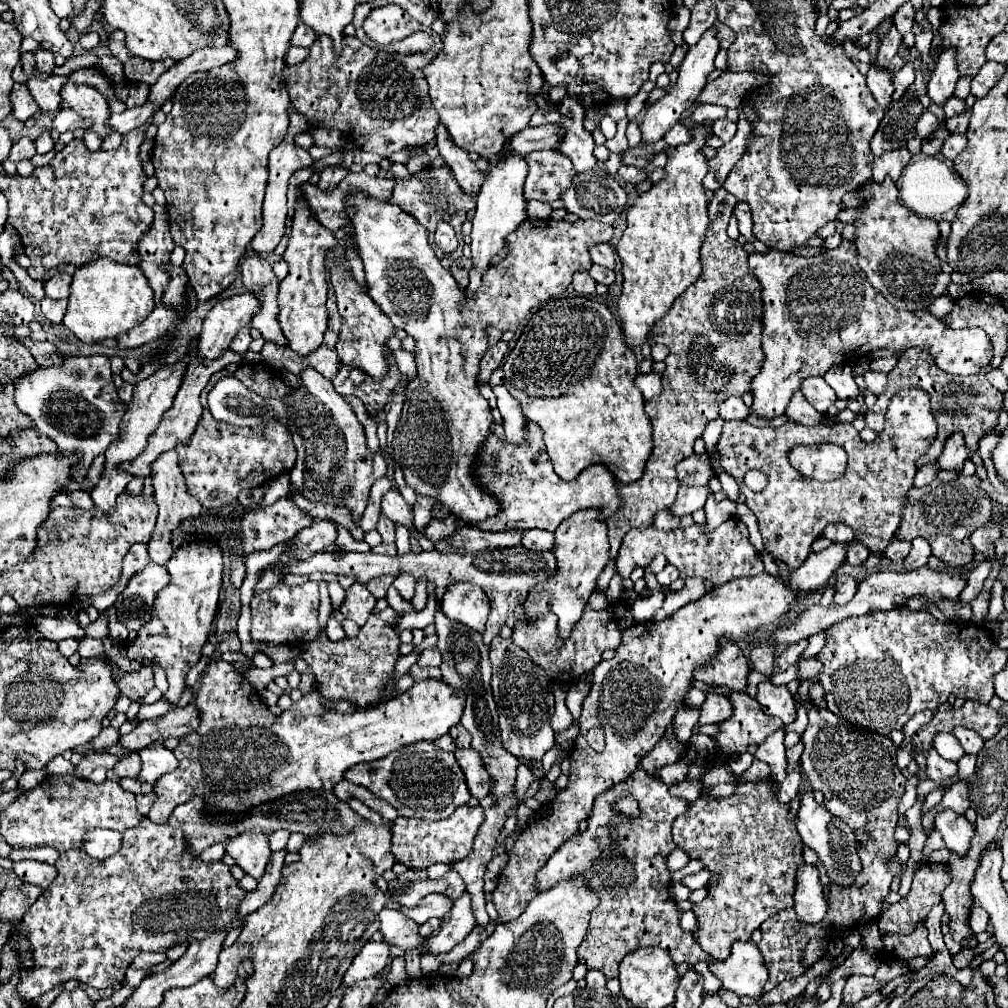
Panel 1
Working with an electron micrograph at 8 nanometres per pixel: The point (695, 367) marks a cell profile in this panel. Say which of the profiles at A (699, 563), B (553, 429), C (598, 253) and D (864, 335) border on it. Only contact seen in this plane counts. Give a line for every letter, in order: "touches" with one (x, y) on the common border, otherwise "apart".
A: touches (626, 533)
B: touches (651, 445)
C: apart
D: touches (761, 319)

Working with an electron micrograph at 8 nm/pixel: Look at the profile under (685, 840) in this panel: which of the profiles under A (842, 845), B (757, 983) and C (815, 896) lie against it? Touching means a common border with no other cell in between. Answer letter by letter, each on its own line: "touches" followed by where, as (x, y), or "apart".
A: touches (798, 832)
B: touches (730, 949)
C: touches (794, 886)

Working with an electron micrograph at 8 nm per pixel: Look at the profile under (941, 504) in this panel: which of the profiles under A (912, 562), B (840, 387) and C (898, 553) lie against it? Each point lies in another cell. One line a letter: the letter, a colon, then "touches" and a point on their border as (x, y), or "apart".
A: touches (926, 540)
B: apart
C: touches (902, 540)

